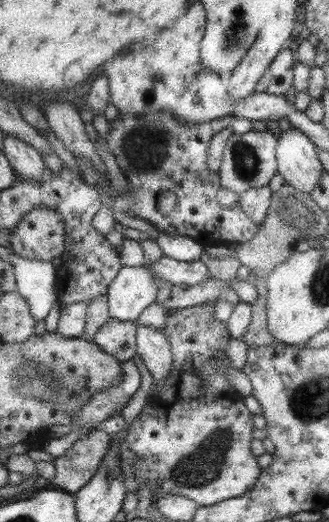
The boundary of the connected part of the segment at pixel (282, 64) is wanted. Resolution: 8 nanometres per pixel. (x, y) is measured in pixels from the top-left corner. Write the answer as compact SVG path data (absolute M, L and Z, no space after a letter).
M289 47L280 49L272 64L263 72L254 91L283 96L293 83L293 73L291 73L293 61L295 61L295 53Z

